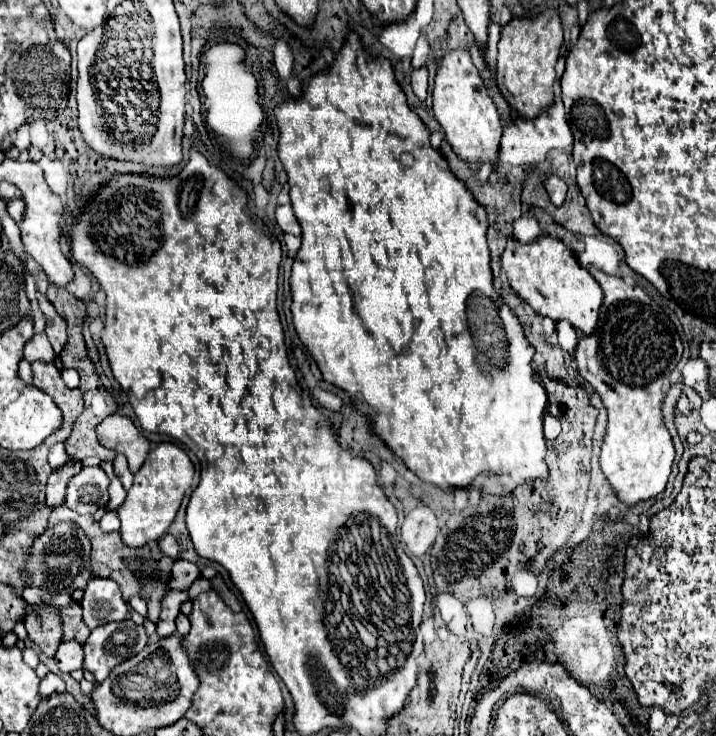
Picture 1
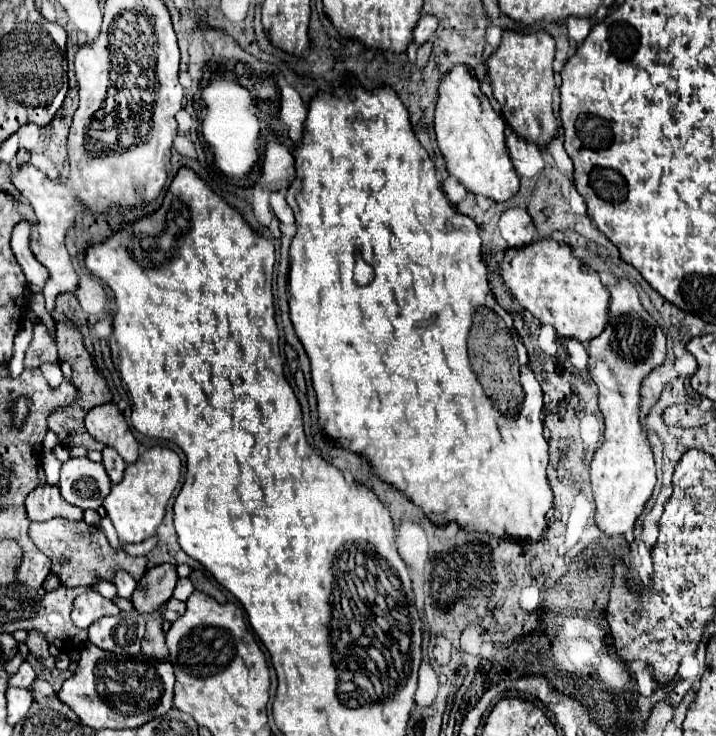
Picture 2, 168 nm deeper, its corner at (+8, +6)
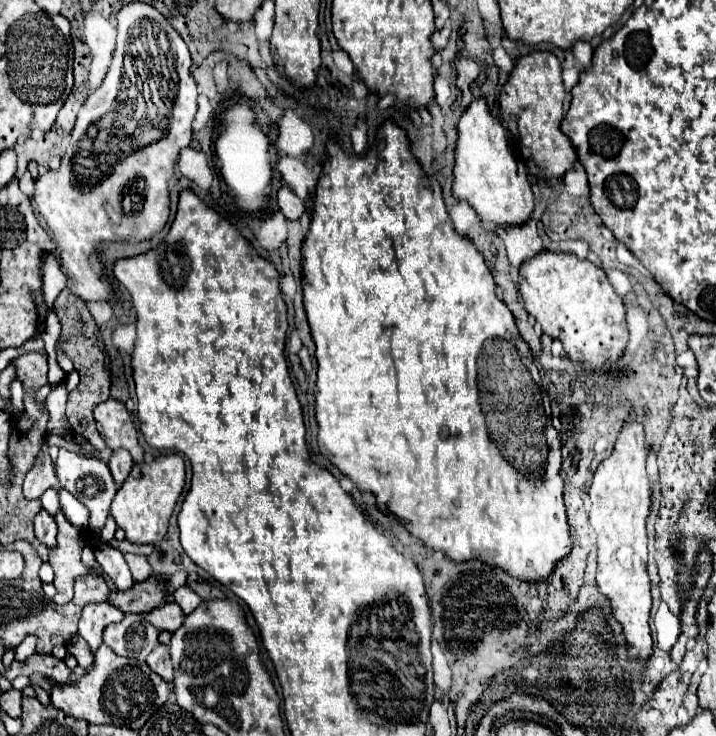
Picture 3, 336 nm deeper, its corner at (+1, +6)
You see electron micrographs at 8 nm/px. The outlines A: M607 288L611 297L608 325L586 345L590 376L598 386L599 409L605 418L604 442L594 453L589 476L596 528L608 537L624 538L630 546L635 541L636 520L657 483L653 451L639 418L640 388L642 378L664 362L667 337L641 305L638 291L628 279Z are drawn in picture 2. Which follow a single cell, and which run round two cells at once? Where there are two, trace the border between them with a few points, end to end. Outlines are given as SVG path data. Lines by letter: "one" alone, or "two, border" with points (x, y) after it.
A: one

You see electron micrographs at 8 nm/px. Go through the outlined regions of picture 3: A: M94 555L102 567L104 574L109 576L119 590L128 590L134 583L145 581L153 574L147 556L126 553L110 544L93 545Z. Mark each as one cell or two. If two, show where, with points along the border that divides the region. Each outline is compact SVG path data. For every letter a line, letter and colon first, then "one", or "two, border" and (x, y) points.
A: two, border (124, 554), (124, 561), (128, 566), (131, 576), (136, 581)

